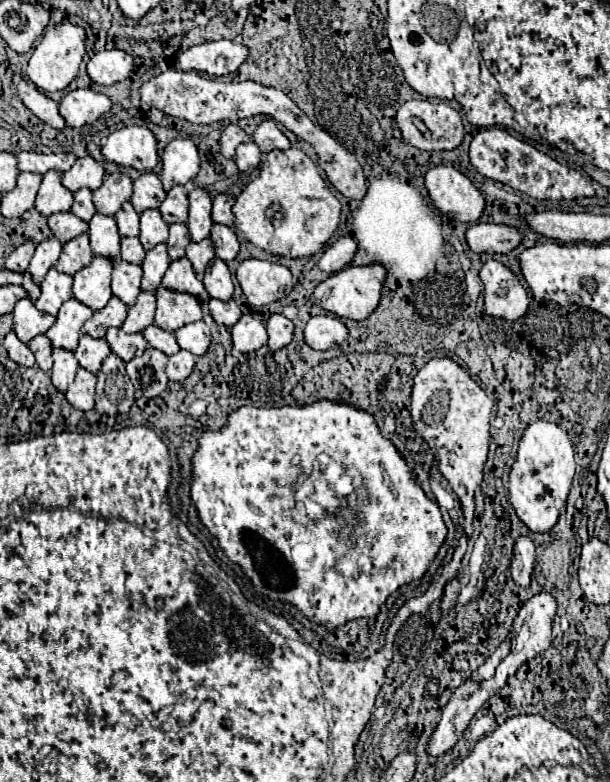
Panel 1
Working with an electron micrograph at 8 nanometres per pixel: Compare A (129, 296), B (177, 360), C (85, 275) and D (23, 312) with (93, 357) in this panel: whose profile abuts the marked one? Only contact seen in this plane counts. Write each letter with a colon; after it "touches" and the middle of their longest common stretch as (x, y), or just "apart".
A: apart
B: apart
C: apart
D: apart

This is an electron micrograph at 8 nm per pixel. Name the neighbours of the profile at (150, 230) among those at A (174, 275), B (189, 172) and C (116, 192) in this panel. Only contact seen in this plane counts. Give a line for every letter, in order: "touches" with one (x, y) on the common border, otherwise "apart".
A: apart
B: apart
C: apart

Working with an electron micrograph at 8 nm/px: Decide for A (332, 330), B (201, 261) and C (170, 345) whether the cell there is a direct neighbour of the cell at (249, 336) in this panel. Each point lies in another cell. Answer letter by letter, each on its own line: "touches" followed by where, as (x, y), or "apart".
A: apart
B: apart
C: apart

